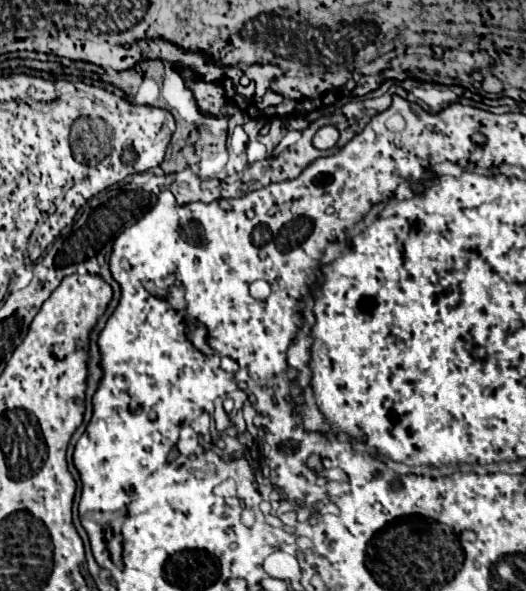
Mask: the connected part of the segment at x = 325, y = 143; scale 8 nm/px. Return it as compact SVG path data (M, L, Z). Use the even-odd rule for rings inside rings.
M324 125L314 135L314 147L316 149L330 149L338 141L338 129L334 125Z

